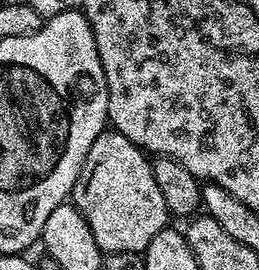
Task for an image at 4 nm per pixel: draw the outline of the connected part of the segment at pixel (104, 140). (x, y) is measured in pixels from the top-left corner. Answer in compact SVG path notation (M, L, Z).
M113 130L100 133L96 142L92 142L92 150L88 150L88 158L84 158L84 166L74 183L72 203L88 222L92 230L92 238L96 238L96 246L100 246L104 254L145 253L152 238L156 238L156 234L160 234L160 230L167 227L171 219L168 206L164 206L164 194L160 194L160 186L156 186L151 157L141 148L137 148L128 138L124 138L124 134Z

